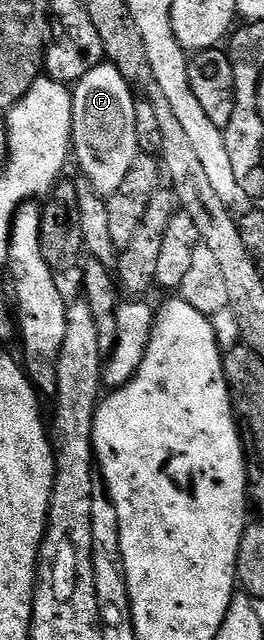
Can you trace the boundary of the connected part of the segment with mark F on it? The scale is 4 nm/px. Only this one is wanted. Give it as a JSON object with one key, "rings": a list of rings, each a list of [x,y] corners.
{"rings":[[[109,62],[98,64],[74,85],[71,94],[71,146],[86,183],[96,196],[109,197],[121,186],[133,158],[140,156],[137,126],[133,122],[136,93],[127,79]]]}

